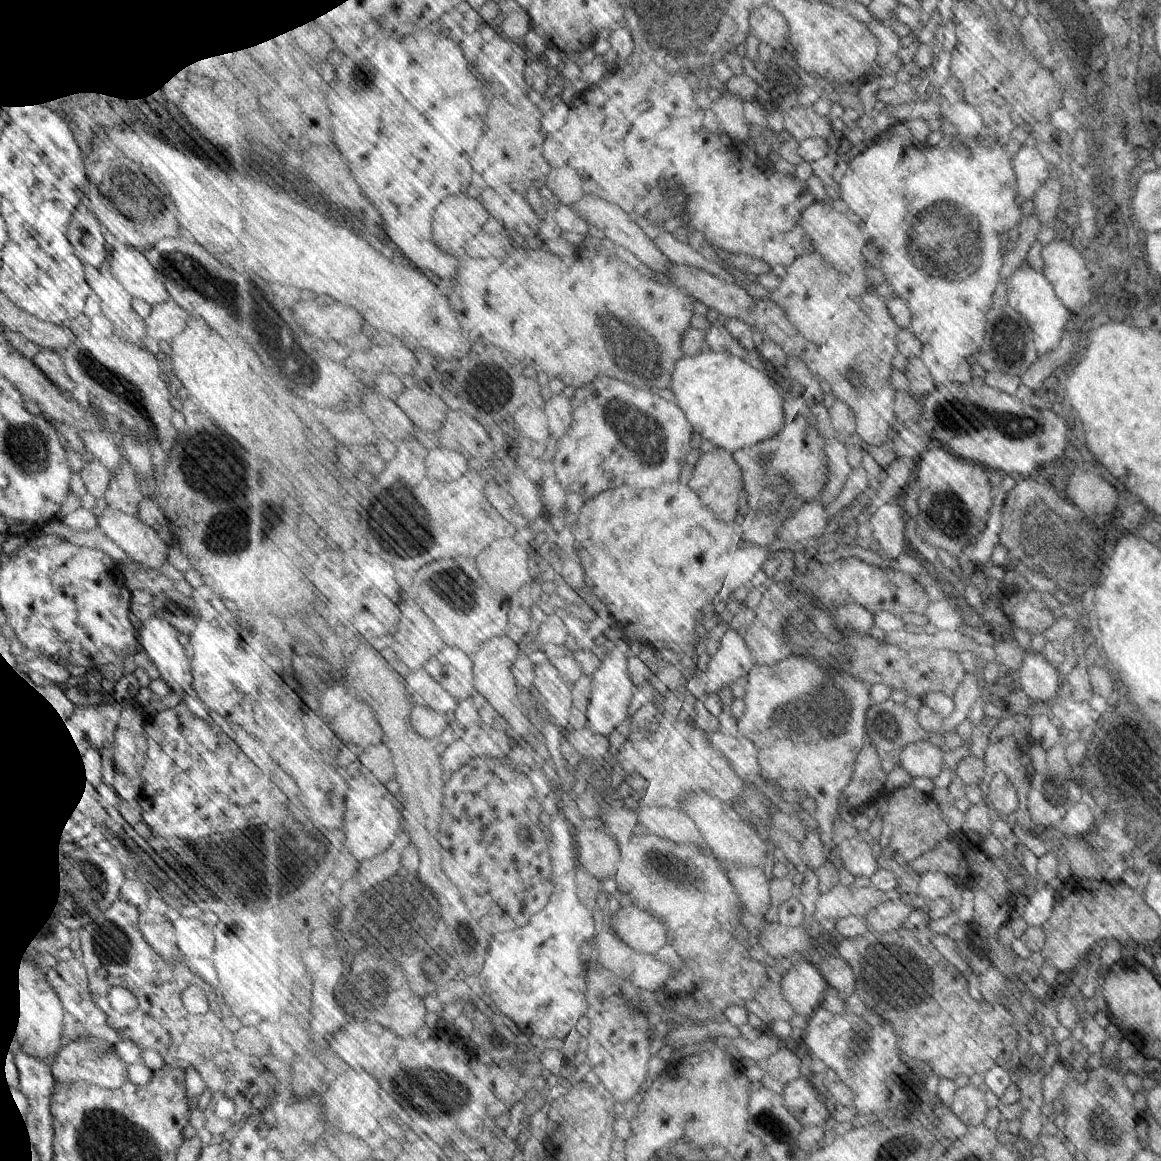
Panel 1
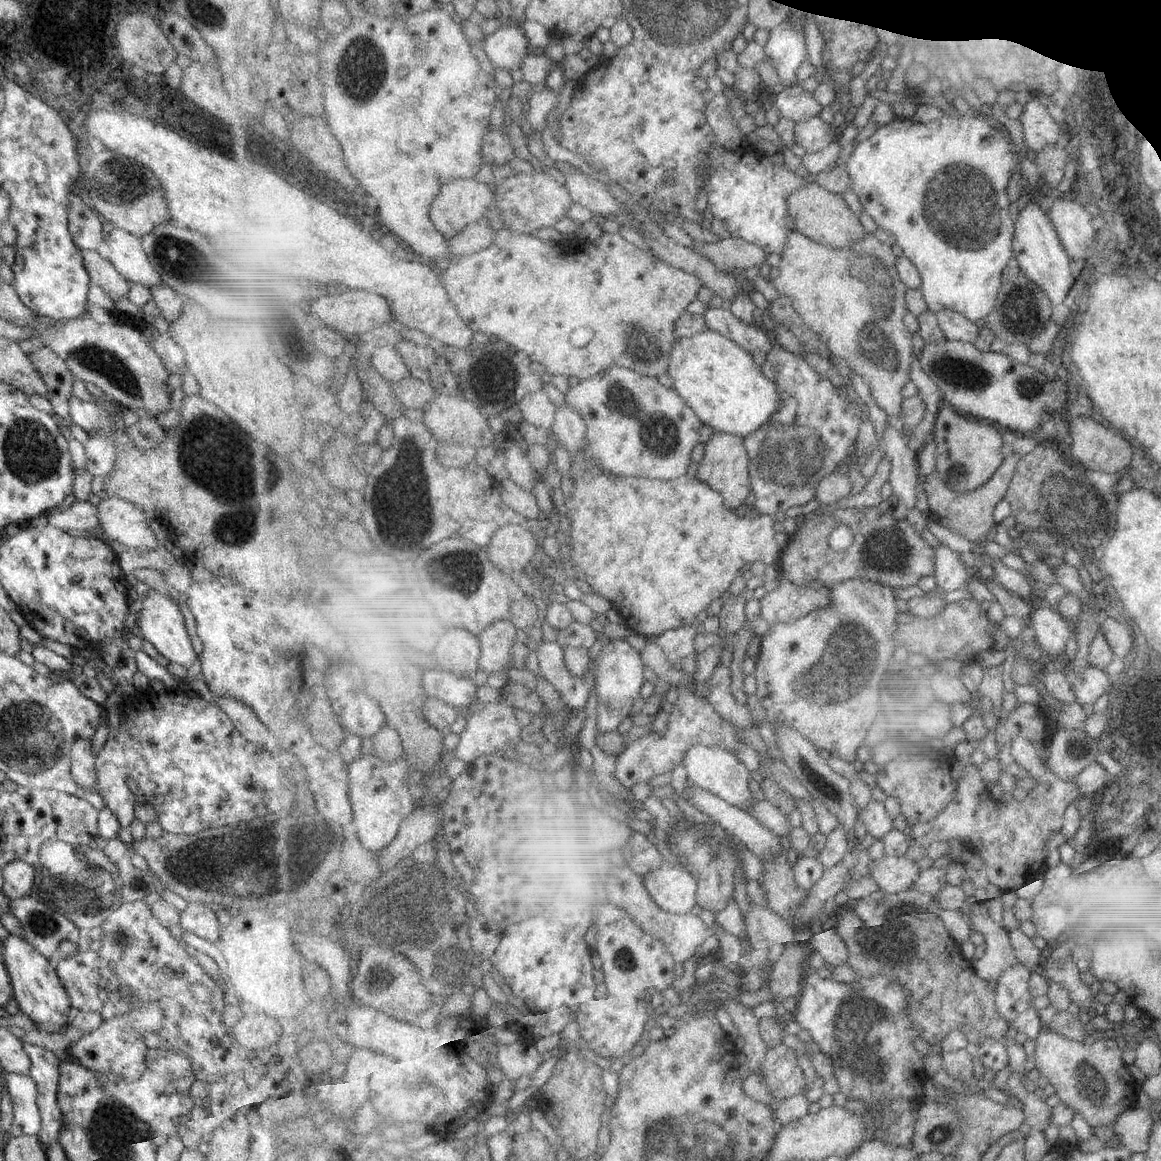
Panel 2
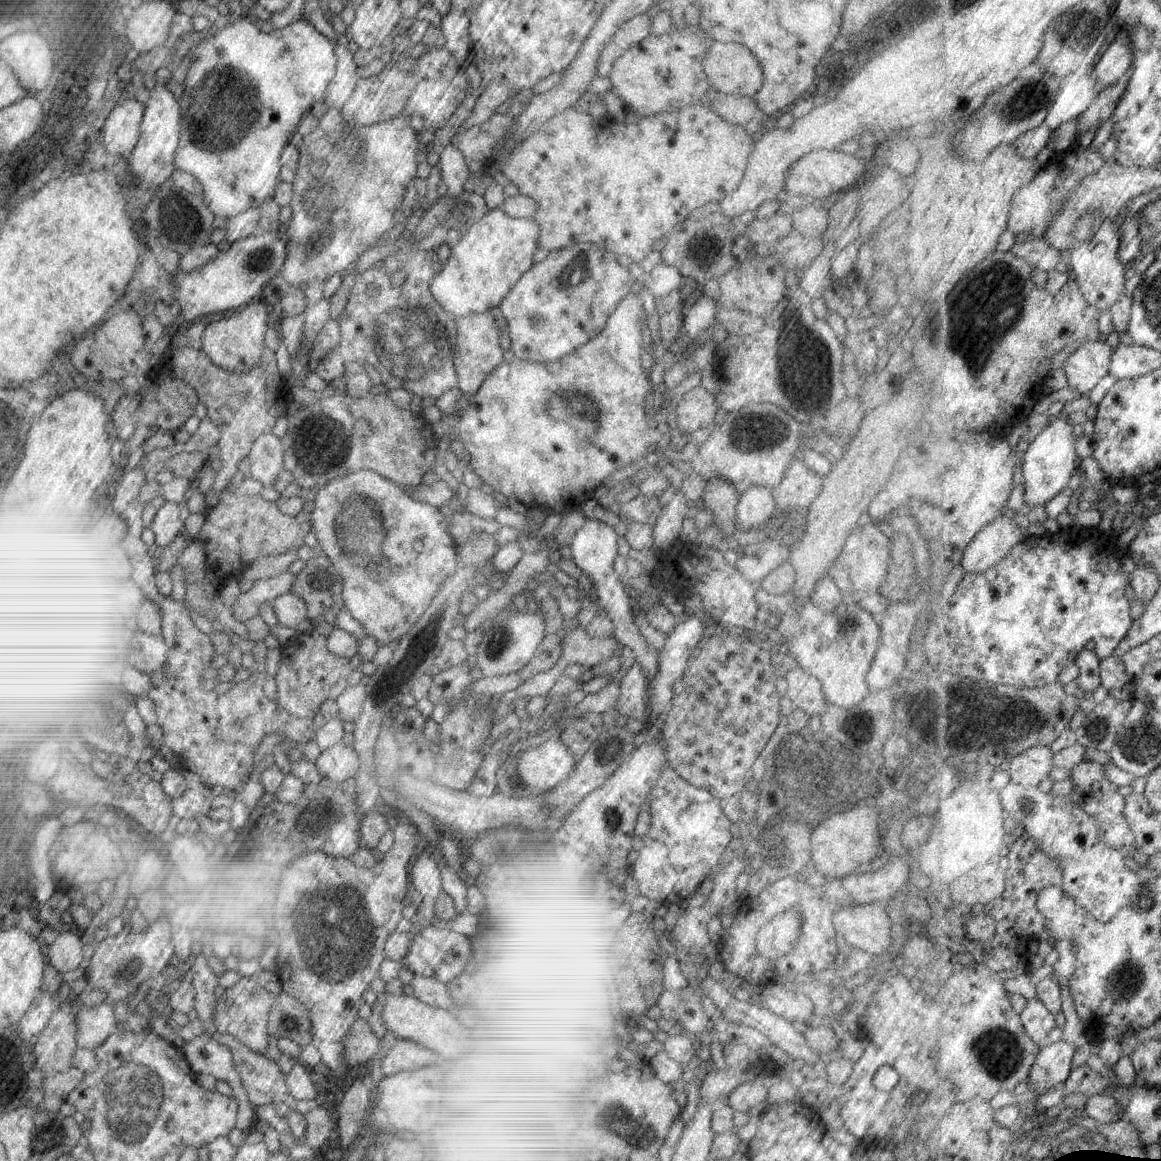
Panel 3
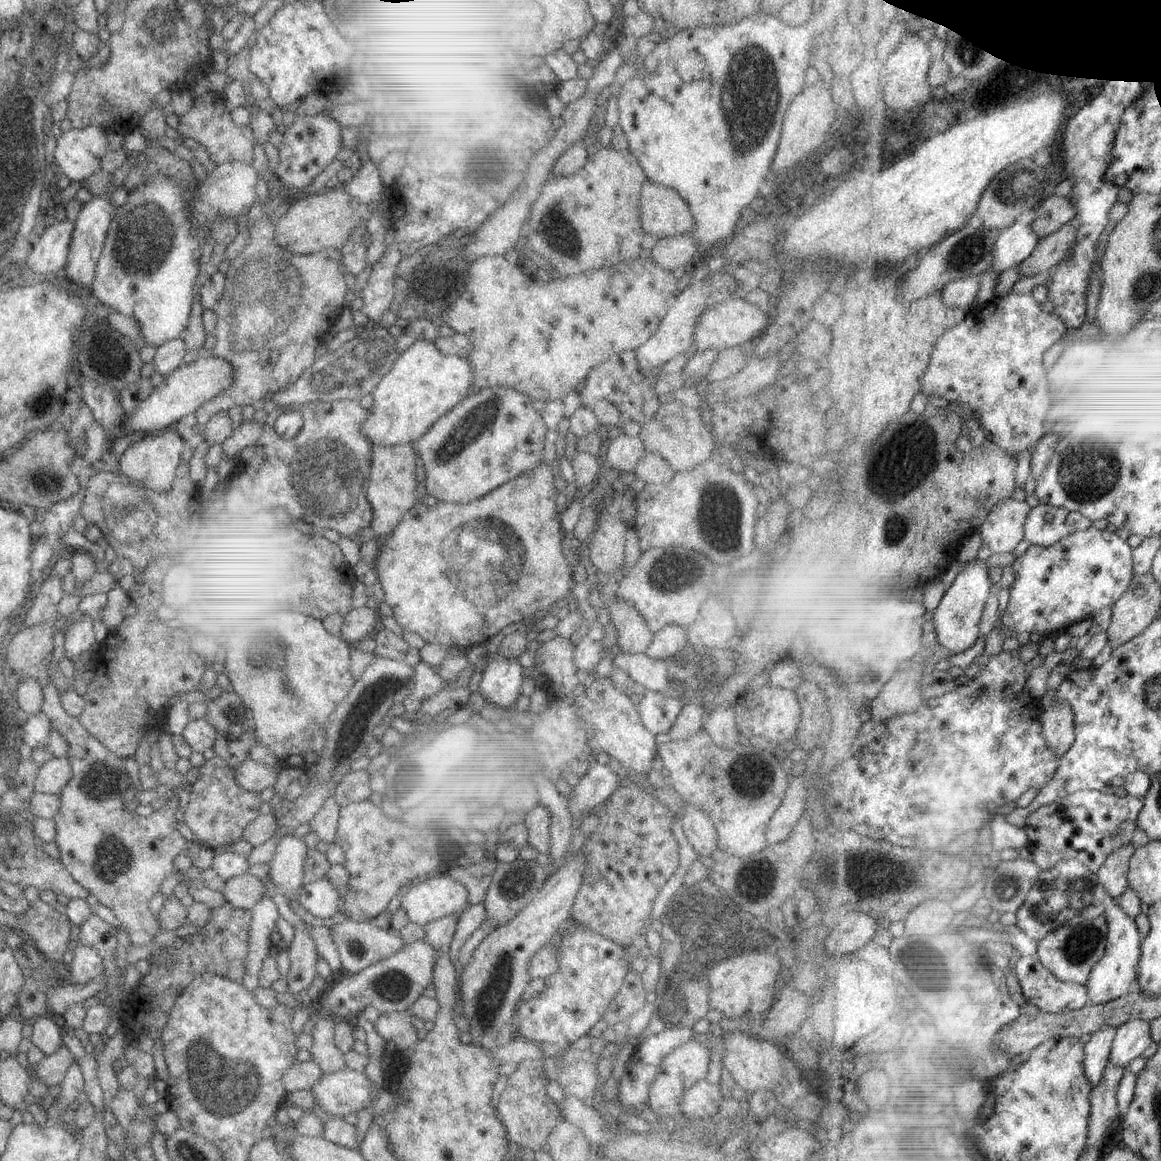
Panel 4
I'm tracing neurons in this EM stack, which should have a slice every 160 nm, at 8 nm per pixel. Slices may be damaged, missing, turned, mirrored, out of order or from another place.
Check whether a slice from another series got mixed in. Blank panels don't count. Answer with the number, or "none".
none

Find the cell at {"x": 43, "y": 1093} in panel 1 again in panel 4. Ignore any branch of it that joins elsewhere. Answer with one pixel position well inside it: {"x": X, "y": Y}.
{"x": 1097, "y": 1052}

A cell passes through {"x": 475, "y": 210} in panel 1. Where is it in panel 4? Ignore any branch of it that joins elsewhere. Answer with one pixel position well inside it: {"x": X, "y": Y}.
{"x": 662, "y": 212}

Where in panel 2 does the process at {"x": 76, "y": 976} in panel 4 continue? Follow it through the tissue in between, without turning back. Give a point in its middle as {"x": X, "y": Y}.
{"x": 1013, "y": 995}

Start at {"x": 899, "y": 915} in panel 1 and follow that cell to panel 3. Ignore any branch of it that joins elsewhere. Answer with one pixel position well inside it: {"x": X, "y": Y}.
{"x": 340, "y": 763}

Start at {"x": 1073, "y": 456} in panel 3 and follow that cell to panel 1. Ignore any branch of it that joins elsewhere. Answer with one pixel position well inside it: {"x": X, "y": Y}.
{"x": 158, "y": 642}

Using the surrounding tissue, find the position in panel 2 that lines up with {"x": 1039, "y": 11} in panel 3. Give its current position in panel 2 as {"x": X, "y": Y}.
{"x": 146, "y": 157}

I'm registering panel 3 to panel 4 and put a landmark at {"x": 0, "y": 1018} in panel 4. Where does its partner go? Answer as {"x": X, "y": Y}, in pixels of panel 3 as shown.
{"x": 106, "y": 894}

